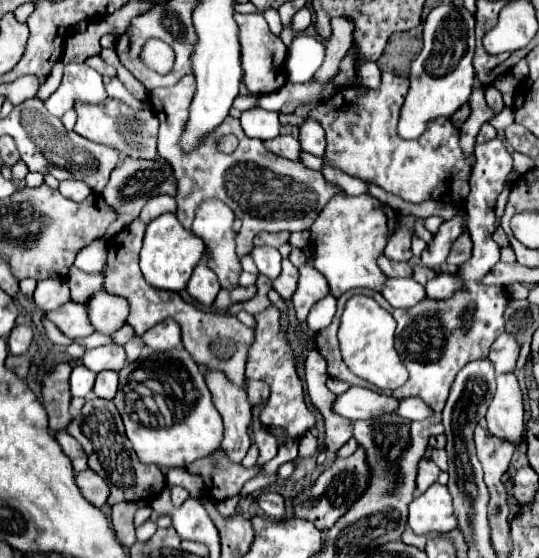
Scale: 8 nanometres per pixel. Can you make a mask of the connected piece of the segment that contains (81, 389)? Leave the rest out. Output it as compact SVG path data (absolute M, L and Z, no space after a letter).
M83 365L73 367L73 373L71 373L71 393L73 393L73 397L85 397L87 393L91 393L93 383L95 383L93 371L89 371Z

